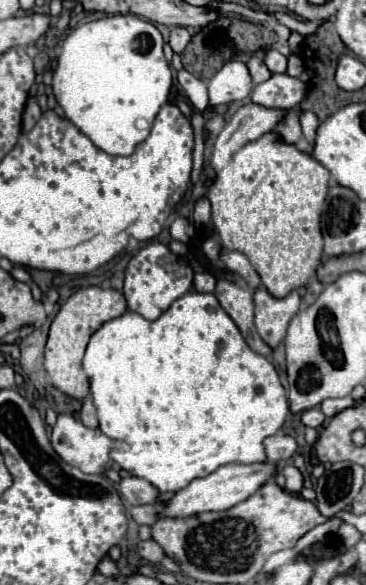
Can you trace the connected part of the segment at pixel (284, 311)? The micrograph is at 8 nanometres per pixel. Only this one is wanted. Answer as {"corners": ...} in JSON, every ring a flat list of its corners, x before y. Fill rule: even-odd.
{"corners":[[258,287,254,291,254,307,256,329,264,343,274,349,284,341,288,323,300,307,300,295,298,291,292,291,284,299,274,299,264,287]]}

